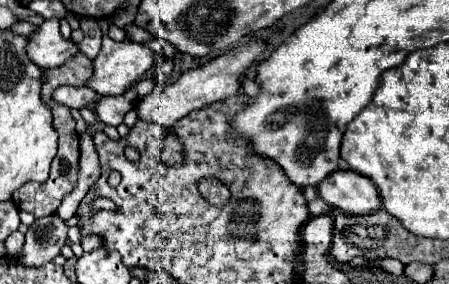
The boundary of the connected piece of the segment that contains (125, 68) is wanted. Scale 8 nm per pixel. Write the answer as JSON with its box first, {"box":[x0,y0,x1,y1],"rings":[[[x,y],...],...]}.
{"box":[86,19,154,96],"rings":[[[101,19],[99,20],[99,25],[103,32],[102,48],[98,52],[98,58],[92,60],[94,74],[86,82],[86,86],[92,88],[100,96],[116,96],[116,94],[126,92],[132,86],[132,82],[138,82],[142,78],[142,74],[152,68],[154,52],[148,46],[138,44],[138,42],[126,42],[126,40],[124,42],[114,42],[107,36],[109,21]]]}

